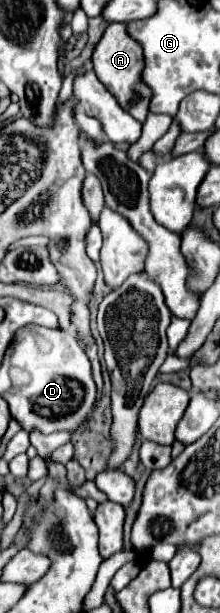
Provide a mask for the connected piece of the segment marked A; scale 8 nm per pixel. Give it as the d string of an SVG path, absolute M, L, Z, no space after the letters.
M111 23L105 29L101 41L97 43L97 47L93 51L93 67L95 67L97 79L111 91L111 95L117 99L117 103L131 117L135 117L139 123L143 123L149 115L149 101L153 97L153 91L149 89L149 85L141 77L143 67L145 67L143 47L139 41L135 41L129 35L127 23Z

